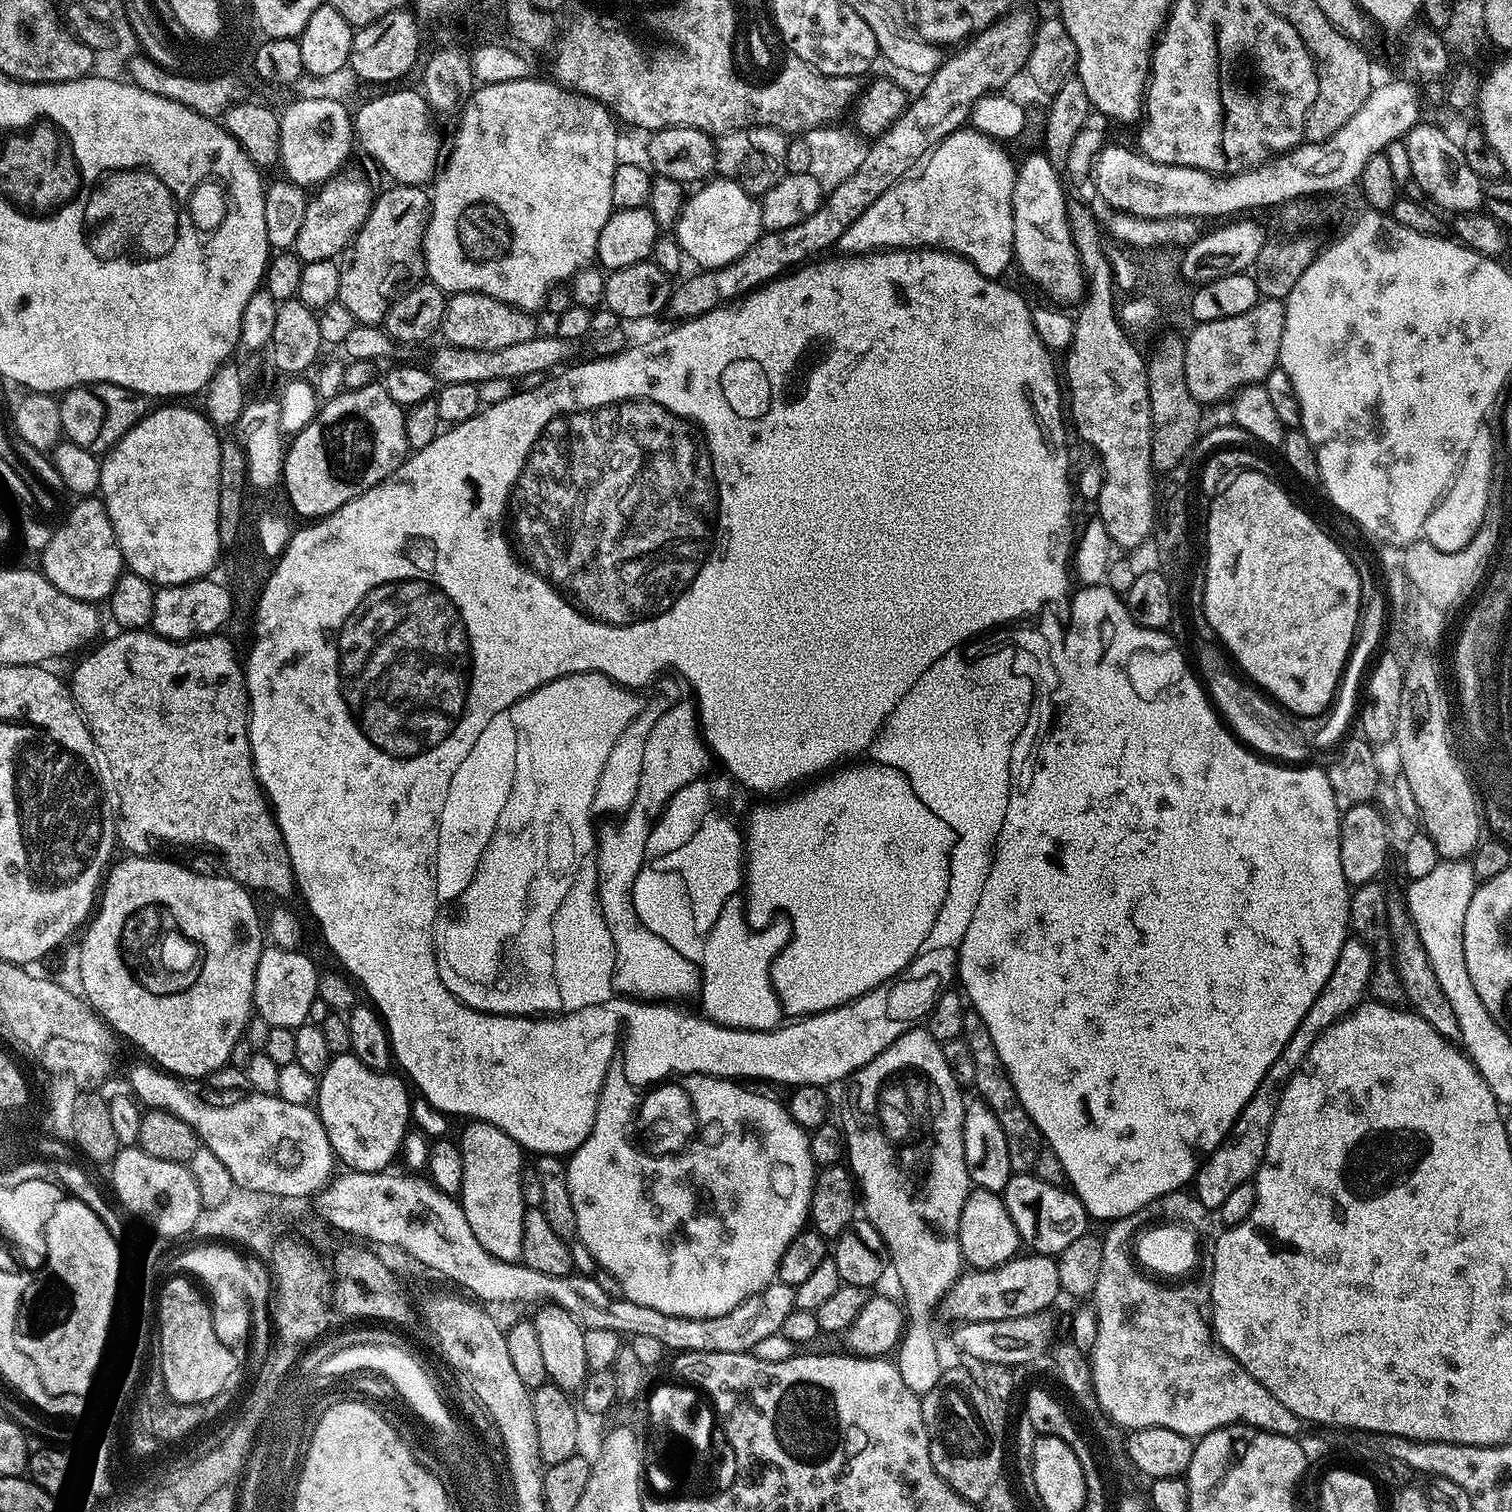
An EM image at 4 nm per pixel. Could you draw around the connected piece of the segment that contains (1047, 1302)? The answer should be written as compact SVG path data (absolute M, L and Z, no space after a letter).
M1048 1254L1017 1255L996 1268L968 1270L959 1275L947 1292L942 1308L953 1316L953 1321L1009 1320L1043 1313L1061 1295L1056 1260Z

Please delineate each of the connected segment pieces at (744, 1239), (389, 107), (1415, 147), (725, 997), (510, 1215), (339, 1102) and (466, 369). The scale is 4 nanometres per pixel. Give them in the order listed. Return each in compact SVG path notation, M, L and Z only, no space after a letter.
M613 1062L608 1068L604 1085L596 1107L594 1126L590 1134L575 1152L567 1157L568 1189L574 1206L576 1236L584 1243L584 1248L600 1263L603 1271L618 1278L623 1299L638 1302L638 1306L650 1306L667 1316L682 1318L718 1318L730 1314L746 1298L758 1294L777 1279L779 1264L787 1247L803 1232L810 1220L812 1206L812 1184L816 1181L818 1165L810 1154L809 1133L789 1114L787 1107L771 1095L751 1092L743 1088L743 1083L732 1078L684 1074L679 1078L669 1078L659 1086L641 1091L630 1083L627 1071L620 1062Z
M412 90L412 92L388 92L385 96L376 96L373 100L368 100L364 105L361 106L357 112L354 112L352 116L352 130L354 133L354 140L357 145L360 144L365 148L366 151L369 152L370 155L373 156L374 159L377 160L378 163L381 164L382 167L385 168L386 171L389 172L393 177L391 178L395 183L398 184L414 184L417 186L424 186L429 183L435 177L438 171L438 161L442 156L442 148L440 152L440 136L438 133L430 130L430 110L427 103L425 103L423 96L420 95L419 91Z
M1427 122L1415 124L1403 142L1406 154L1410 154L1412 179L1422 185L1425 197L1437 209L1445 208L1451 214L1459 214L1477 211L1485 203L1485 185L1480 176L1470 170L1463 147L1457 141L1455 144L1438 125Z
M736 893L726 900L718 920L711 928L711 934L707 936L705 959L710 965L705 969L703 993L708 1012L721 1027L732 1028L741 1025L746 1029L767 1028L768 1024L775 1024L776 1016L779 1015L776 998L772 996L771 988L768 988L772 980L772 964L778 953L788 944L792 936L792 924L788 917L780 914L773 917L773 921L764 930L758 932L752 930L746 922L740 924L741 914L744 914L742 898Z
M472 1120L458 1139L462 1154L462 1186L460 1187L460 1209L474 1230L474 1238L494 1258L517 1263L522 1254L522 1226L524 1225L524 1199L522 1178L526 1161L525 1153L514 1138L510 1138L498 1126L484 1120Z
M336 1054L329 1059L329 1062L323 1068L323 1071L318 1077L318 1087L315 1092L314 1097L314 1108L318 1113L322 1126L326 1130L328 1135L328 1141L332 1147L335 1159L340 1160L344 1163L344 1166L347 1166L349 1169L355 1170L357 1172L382 1172L389 1167L388 1164L392 1159L397 1159L398 1153L401 1151L404 1138L406 1133L409 1131L410 1125L408 1125L408 1092L404 1089L405 1081L401 1079L399 1075L392 1076L393 1074L385 1074L382 1072L374 1072L366 1067L362 1062L358 1062L358 1058L351 1054Z
M537 334L531 336L526 342L514 342L514 346L502 346L502 350L466 350L440 346L440 349L432 356L430 371L441 385L466 382L479 386L492 378L508 378L520 382L528 374L538 371L551 373L567 365L573 359L571 356L575 354L576 348L577 345L573 341L564 340L555 334L549 334L549 336Z

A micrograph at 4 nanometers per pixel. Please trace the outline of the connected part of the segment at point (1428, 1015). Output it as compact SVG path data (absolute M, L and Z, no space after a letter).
M1404 910L1393 911L1390 916L1390 928L1393 933L1396 931L1396 956L1394 955L1396 975L1400 977L1404 987L1404 998L1411 1011L1426 1022L1430 1022L1430 1026L1434 1026L1434 1030L1442 1034L1442 1038L1446 1038L1451 1044L1462 1045L1462 1030L1458 1030L1458 1018L1454 1014L1454 1009L1450 1007L1446 994L1442 994L1442 986L1438 986L1434 966L1430 966L1430 958L1426 958L1426 946L1422 946L1411 916Z

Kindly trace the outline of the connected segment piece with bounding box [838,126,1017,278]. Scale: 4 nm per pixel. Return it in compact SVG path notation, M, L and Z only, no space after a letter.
M972 126L957 128L928 153L915 174L909 174L890 186L890 190L886 190L886 194L882 194L874 206L867 208L844 231L838 243L839 250L844 254L867 254L897 248L938 248L969 260L984 276L1003 277L1008 263L1011 265L1014 260L1012 195L1017 165L1014 160L1012 164L1013 157L1000 148L1003 147L996 140Z

